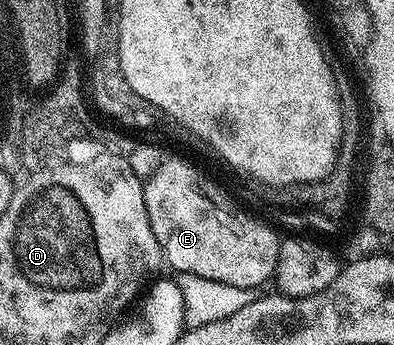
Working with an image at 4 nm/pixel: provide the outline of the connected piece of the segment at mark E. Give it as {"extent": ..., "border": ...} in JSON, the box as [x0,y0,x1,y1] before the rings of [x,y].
{"extent":[144,156,281,290],"border":[[[168,156],[162,168],[144,182],[146,212],[163,261],[167,265],[169,262],[177,275],[206,276],[206,280],[234,284],[234,288],[256,290],[263,282],[271,283],[278,264],[281,235],[276,235],[267,221],[259,222],[251,218],[247,209],[220,198],[209,181],[196,178],[192,172],[188,170],[188,160]]]}

